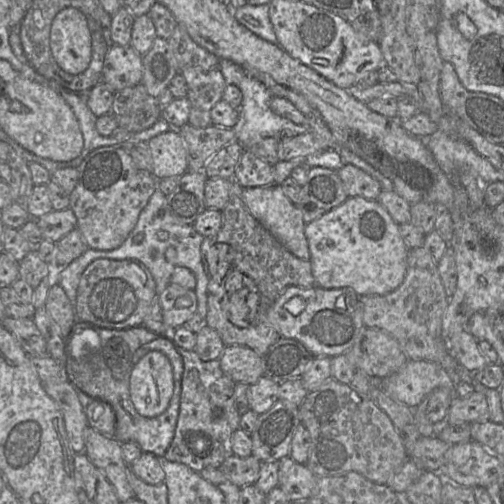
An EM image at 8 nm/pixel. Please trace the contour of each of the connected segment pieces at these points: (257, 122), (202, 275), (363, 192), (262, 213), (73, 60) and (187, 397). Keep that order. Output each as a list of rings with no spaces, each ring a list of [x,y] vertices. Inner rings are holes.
[[[219,59],[218,69],[222,72],[227,84],[237,86],[243,95],[243,100],[239,110],[239,118],[233,127],[235,140],[242,145],[243,148],[248,147],[264,138],[276,137],[288,124],[295,123],[275,114],[270,102],[273,98],[272,93],[266,86],[257,79],[250,76],[242,67],[232,61]]]
[[[156,190],[154,192],[145,208],[141,211],[134,229],[120,247],[113,250],[88,248],[67,266],[55,270],[56,283],[64,289],[73,306],[76,301],[81,275],[91,262],[97,259],[137,260],[151,272],[158,295],[171,283],[171,276],[175,268],[184,267],[191,270],[196,278],[196,288],[194,291],[198,301],[197,313],[205,318],[207,314],[207,287],[209,282],[201,255],[201,245],[205,237],[198,233],[193,226],[179,224],[177,220],[171,217],[166,208],[165,196],[161,191]]]
[[[344,164],[337,171],[348,197],[377,200],[382,192],[380,183],[368,173],[351,164]]]
[[[281,185],[244,188],[242,200],[252,216],[257,219],[286,249],[302,260],[310,260],[308,242],[305,236],[306,222],[300,209],[282,191]]]
[[[64,8],[53,19],[50,31],[50,48],[59,67],[68,74],[83,73],[92,58],[91,31],[85,15],[75,8]]]
[[[179,349],[183,359],[180,408],[174,439],[163,459],[182,463],[196,472],[205,468],[219,468],[231,456],[231,437],[239,428],[240,414],[234,406],[236,383],[223,372],[218,360],[204,361],[194,350]]]

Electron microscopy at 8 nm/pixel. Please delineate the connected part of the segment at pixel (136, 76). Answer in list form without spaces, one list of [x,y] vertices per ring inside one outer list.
[[[129,45],[109,47],[102,69],[103,83],[116,92],[141,83],[142,77],[142,55]]]

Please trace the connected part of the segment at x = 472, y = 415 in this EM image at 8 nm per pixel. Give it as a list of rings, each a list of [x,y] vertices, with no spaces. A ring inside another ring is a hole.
[[[476,392],[464,397],[455,397],[446,420],[448,424],[474,423],[489,420],[489,407],[484,393]]]

